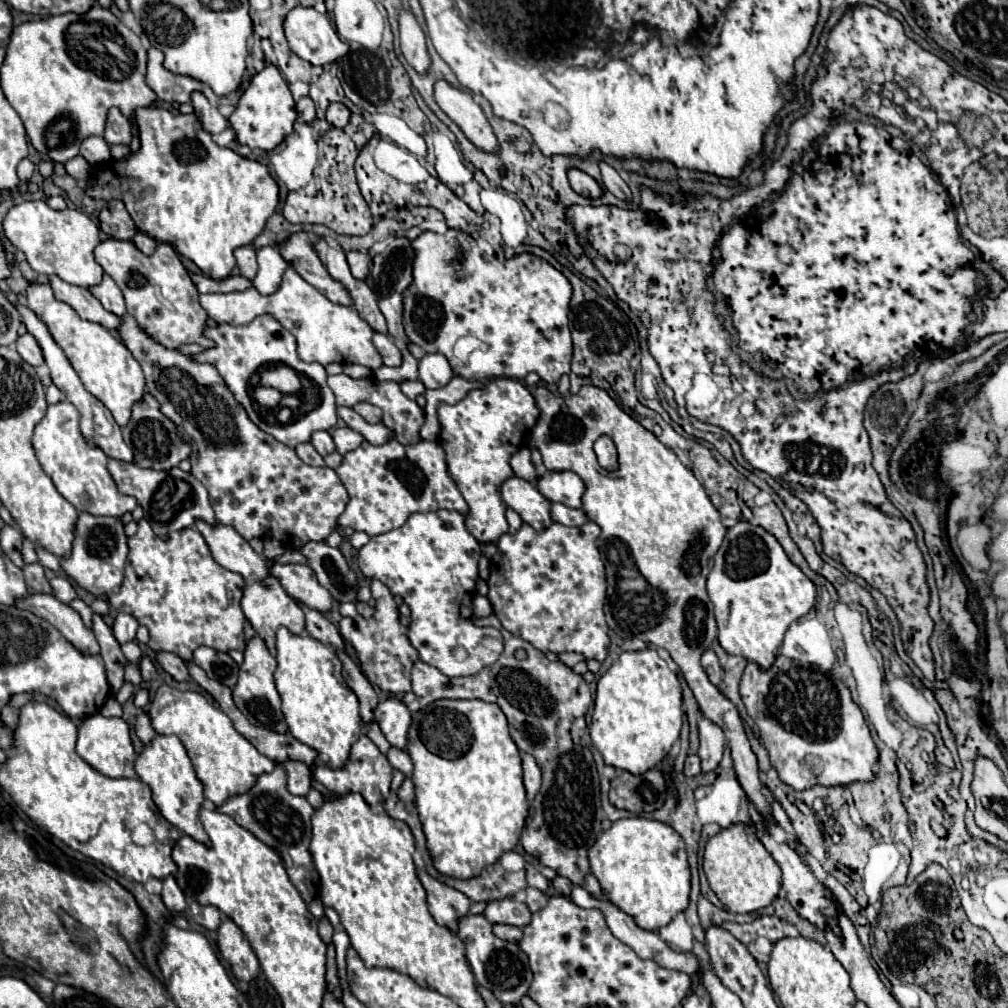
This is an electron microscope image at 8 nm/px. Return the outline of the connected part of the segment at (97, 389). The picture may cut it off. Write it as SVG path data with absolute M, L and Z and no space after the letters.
M48 282L28 286L28 304L26 306L30 306L30 310L48 326L52 338L64 350L72 368L80 376L84 388L92 396L96 396L112 412L118 426L124 428L130 420L132 404L142 400L144 388L146 388L142 368L140 368L140 364L136 364L136 360L128 352L128 348L124 348L124 344L114 336L114 332L106 330L100 324L82 320L68 304L56 300L52 294L52 288L48 288Z

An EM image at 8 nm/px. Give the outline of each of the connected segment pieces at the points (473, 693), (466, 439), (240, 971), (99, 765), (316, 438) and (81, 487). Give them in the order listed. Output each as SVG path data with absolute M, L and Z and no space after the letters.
M500 628L502 636L504 636L504 652L500 656L500 660L484 670L480 670L478 674L474 674L472 678L448 678L444 676L440 670L422 664L422 662L414 662L412 668L412 692L416 694L416 700L426 706L434 700L440 698L478 698L484 702L494 702L500 706L500 710L506 714L508 718L508 726L510 726L510 736L514 738L518 750L534 756L538 768L542 770L542 788L538 792L538 796L532 802L532 810L530 810L530 818L526 820L526 836L522 832L522 846L530 856L536 856L544 866L554 868L560 876L572 880L576 886L584 886L584 876L590 872L588 866L588 848L596 842L600 830L600 820L602 820L602 806L600 806L600 782L598 782L598 772L596 772L596 764L594 758L578 752L574 752L574 742L570 738L570 724L574 722L574 718L584 716L592 696L590 696L590 688L584 682L582 676L574 674L570 668L566 668L560 662L548 662L544 658L544 654L540 650L536 650L532 644L524 642L524 646L528 652L526 660L516 660L514 658L514 650L516 650L516 636L504 628Z
M496 378L484 388L470 390L456 404L440 404L436 414L448 474L468 502L468 514L464 516L466 528L480 544L496 544L498 538L508 532L506 504L500 498L500 486L506 478L514 476L510 456L526 444L528 430L532 430L538 420L540 412L534 398L520 380Z
M224 920L220 924L218 948L220 948L222 958L232 966L232 972L238 980L250 982L258 976L258 972L260 972L258 958L252 952L248 940L244 938L242 930L232 920Z
M96 714L82 720L82 724L78 726L76 752L84 762L88 762L94 770L98 770L108 778L136 778L134 772L136 752L130 740L128 724L122 718L104 718L102 714Z
M314 432L310 438L310 444L316 448L316 452L320 456L326 456L330 452L334 452L334 444L332 444L332 436L328 432Z
M58 402L48 406L46 416L36 426L32 436L32 446L42 470L52 478L56 490L78 510L90 512L92 516L116 516L120 518L126 512L136 508L136 500L132 496L124 496L118 492L110 472L108 472L108 456L100 452L100 448L92 448L80 436L78 428L80 414L74 404Z

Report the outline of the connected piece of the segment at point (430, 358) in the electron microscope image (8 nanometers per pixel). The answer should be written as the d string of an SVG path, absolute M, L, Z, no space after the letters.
M426 354L418 362L418 372L420 372L420 380L424 382L426 388L442 388L454 376L448 360L440 354Z

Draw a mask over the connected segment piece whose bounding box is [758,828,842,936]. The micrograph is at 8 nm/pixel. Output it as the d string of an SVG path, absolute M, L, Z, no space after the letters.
M758 828L758 838L762 840L762 844L766 846L766 850L772 854L772 858L776 860L776 864L782 870L782 890L786 892L786 898L792 904L792 908L804 920L808 920L810 924L814 924L816 928L824 930L826 926L830 926L836 936L842 936L840 926L838 926L838 906L836 906L836 900L830 896L828 888L804 866L804 862L800 860L800 856L796 852L792 852L792 848L788 848L788 844L774 842L774 838L770 836L770 832L764 832L764 828Z

